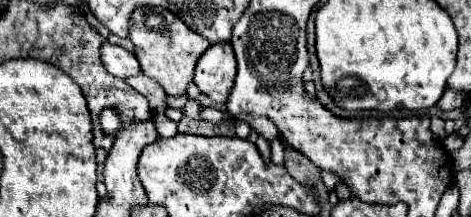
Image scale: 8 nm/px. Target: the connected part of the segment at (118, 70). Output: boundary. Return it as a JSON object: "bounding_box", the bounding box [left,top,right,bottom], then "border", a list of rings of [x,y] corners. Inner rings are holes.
{"bounding_box":[101,43,139,79],"border":[[[103,43],[101,47],[101,61],[105,65],[105,69],[121,79],[133,77],[139,73],[139,63],[135,59],[133,53],[129,53],[127,49],[119,47],[119,45],[111,45],[111,43]]]}

